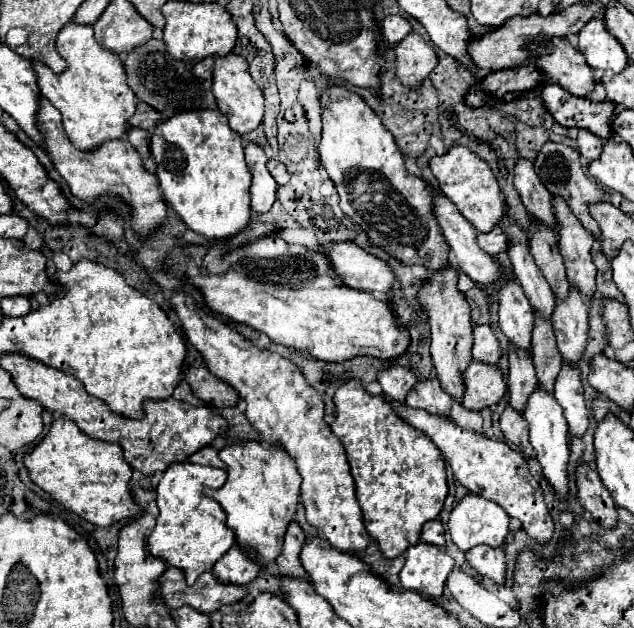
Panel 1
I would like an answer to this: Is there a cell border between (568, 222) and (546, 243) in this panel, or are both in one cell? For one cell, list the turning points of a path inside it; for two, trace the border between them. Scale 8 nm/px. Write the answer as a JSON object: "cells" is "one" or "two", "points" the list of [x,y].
{"cells":"two","points":[[557,235],[558,248],[560,254],[562,255],[563,263],[566,267],[566,274],[571,285]]}

